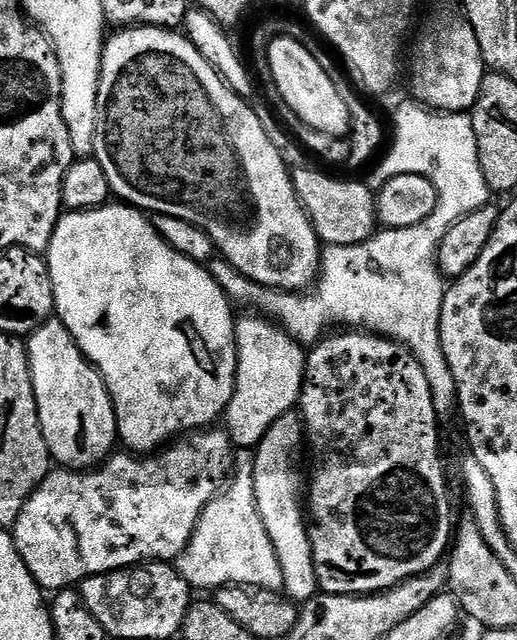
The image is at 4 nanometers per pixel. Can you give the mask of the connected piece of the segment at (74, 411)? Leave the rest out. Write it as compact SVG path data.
M58 318L46 320L26 337L25 347L41 430L45 434L52 461L72 470L90 470L102 464L116 447L114 444L117 444L119 427L115 421L111 395L107 393L99 371L91 366Z

